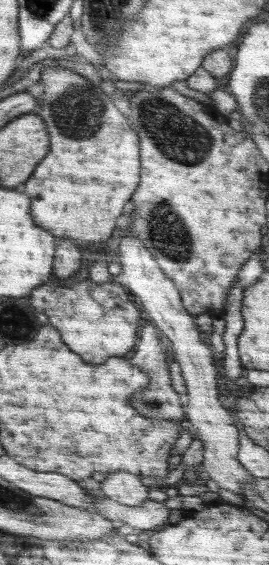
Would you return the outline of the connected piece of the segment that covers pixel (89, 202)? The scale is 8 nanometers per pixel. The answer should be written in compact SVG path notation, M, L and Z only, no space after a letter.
M60 67L48 68L41 73L41 76L40 83L34 88L36 93L40 93L40 95L37 95L39 101L37 101L37 106L34 108L34 111L32 111L32 114L40 115L40 117L44 119L44 123L46 123L46 127L48 127L48 133L50 133L50 145L52 145L52 147L50 147L50 153L46 155L46 159L42 159L42 161L38 163L38 167L36 167L34 173L32 173L32 177L22 185L22 187L24 187L22 191L28 193L28 195L30 195L30 201L32 201L32 217L34 217L34 221L36 221L38 225L42 225L44 229L52 231L54 237L58 237L58 235L60 235L58 239L70 237L70 239L74 239L74 243L78 246L106 242L107 239L111 237L112 231L116 229L116 217L120 217L120 215L124 213L124 205L130 201L132 193L134 193L136 187L138 187L138 179L140 179L138 137L136 137L136 133L130 129L130 125L128 125L128 121L126 121L124 115L118 111L118 108L114 107L114 103L110 101L110 95L106 94L106 92L102 93L100 85L88 82L88 80L84 79L84 77L76 71L72 72L68 69L61 69Z

